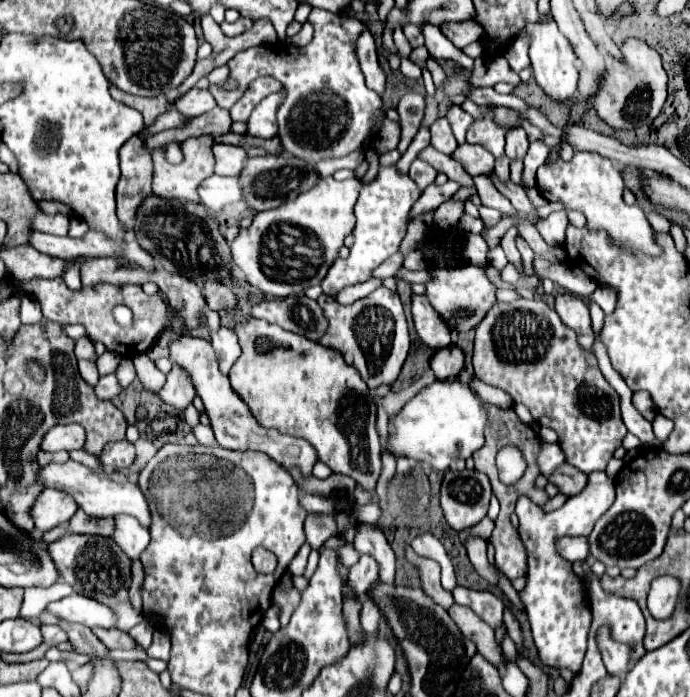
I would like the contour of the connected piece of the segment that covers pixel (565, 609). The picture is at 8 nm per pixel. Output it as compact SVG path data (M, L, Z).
M592 472L588 474L588 484L584 492L568 498L564 506L554 512L542 512L540 506L536 506L524 494L516 502L516 514L520 518L518 532L528 550L526 586L522 592L518 592L518 596L524 602L528 622L532 626L534 644L544 666L570 668L576 674L584 660L588 630L592 622L584 580L574 574L572 562L564 560L558 554L556 540L564 536L588 536L596 520L612 506L612 500L616 500L614 480L606 472Z

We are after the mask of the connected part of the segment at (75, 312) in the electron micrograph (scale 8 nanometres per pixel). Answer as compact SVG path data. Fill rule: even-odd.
M10 278L10 282L40 302L44 318L60 324L82 324L86 328L86 338L90 338L92 342L102 342L108 352L114 352L118 356L132 358L150 350L152 344L156 342L156 336L166 328L170 320L170 306L162 298L162 294L148 296L136 284L128 284L128 286L96 284L82 290L70 290L62 278L52 278L52 280L32 278L30 282L18 282L16 278ZM116 304L126 304L130 310L134 310L134 326L130 330L118 328L118 324L112 320L110 310Z

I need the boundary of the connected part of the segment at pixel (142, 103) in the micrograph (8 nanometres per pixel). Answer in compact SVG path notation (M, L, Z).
M116 86L110 88L110 94L114 100L130 106L130 108L136 108L142 116L144 116L144 122L146 126L152 124L156 120L158 114L162 114L166 110L166 96L156 96L156 98L140 98L140 96L132 96L132 94L124 94L120 92Z

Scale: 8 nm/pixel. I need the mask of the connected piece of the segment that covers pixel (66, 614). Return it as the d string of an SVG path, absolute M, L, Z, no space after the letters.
M70 594L68 598L50 602L48 610L66 622L84 624L88 628L94 626L116 628L116 620L118 620L118 616L106 604L100 604L98 600L80 594Z

